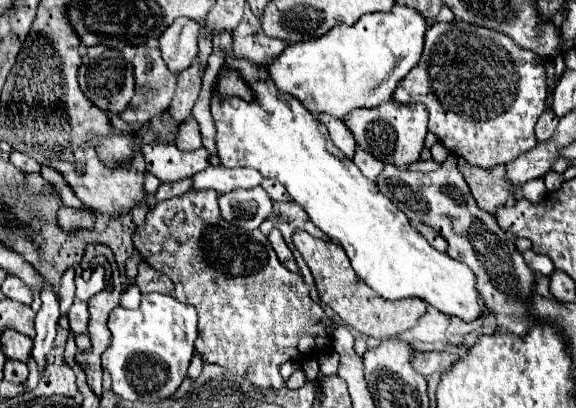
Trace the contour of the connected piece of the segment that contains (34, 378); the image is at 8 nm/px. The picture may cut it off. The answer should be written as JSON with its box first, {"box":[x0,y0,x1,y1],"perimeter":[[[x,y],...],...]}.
{"box":[25,358,40,391],"perimeter":[[[30,358],[30,362],[27,362],[27,366],[29,369],[29,375],[27,381],[25,382],[26,391],[30,391],[34,389],[40,380],[40,375],[38,372],[38,367],[33,358]]]}

